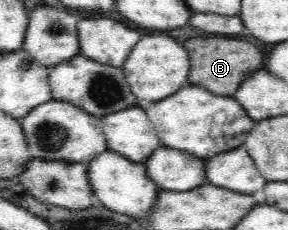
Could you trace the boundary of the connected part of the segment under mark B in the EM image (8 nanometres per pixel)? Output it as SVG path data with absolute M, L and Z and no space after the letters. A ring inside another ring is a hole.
M191 38L185 44L185 50L189 52L191 70L189 70L189 82L197 86L205 86L213 94L229 94L233 96L243 78L247 78L253 70L261 68L263 56L259 48L255 48L249 42L243 40L225 40L225 38Z

